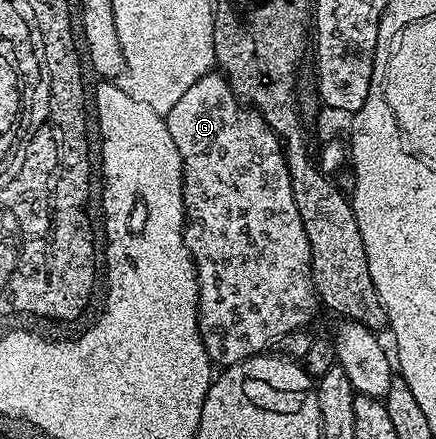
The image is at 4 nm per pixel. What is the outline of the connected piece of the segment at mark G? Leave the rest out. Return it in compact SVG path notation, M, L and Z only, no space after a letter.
M210 72L199 78L186 90L182 100L178 100L178 104L174 104L174 108L170 108L166 121L170 140L174 140L174 145L178 148L178 156L182 160L184 169L184 243L188 251L192 253L192 259L196 265L196 279L200 289L198 311L200 335L213 363L217 367L227 368L235 362L245 362L248 358L263 355L271 347L268 346L271 342L276 342L279 338L294 333L299 326L304 326L311 320L312 313L315 312L316 306L318 307L318 299L316 289L312 287L310 240L306 240L306 228L302 228L302 216L298 212L298 204L294 200L292 181L280 137L266 124L266 120L258 111L241 103L223 73Z

